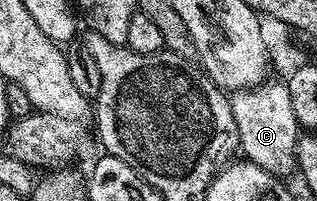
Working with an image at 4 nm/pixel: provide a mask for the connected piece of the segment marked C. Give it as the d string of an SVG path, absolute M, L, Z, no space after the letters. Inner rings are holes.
M262 81L232 96L233 116L237 126L239 151L248 162L259 165L267 173L285 177L297 166L299 128L295 109L291 109L291 93L284 82Z

